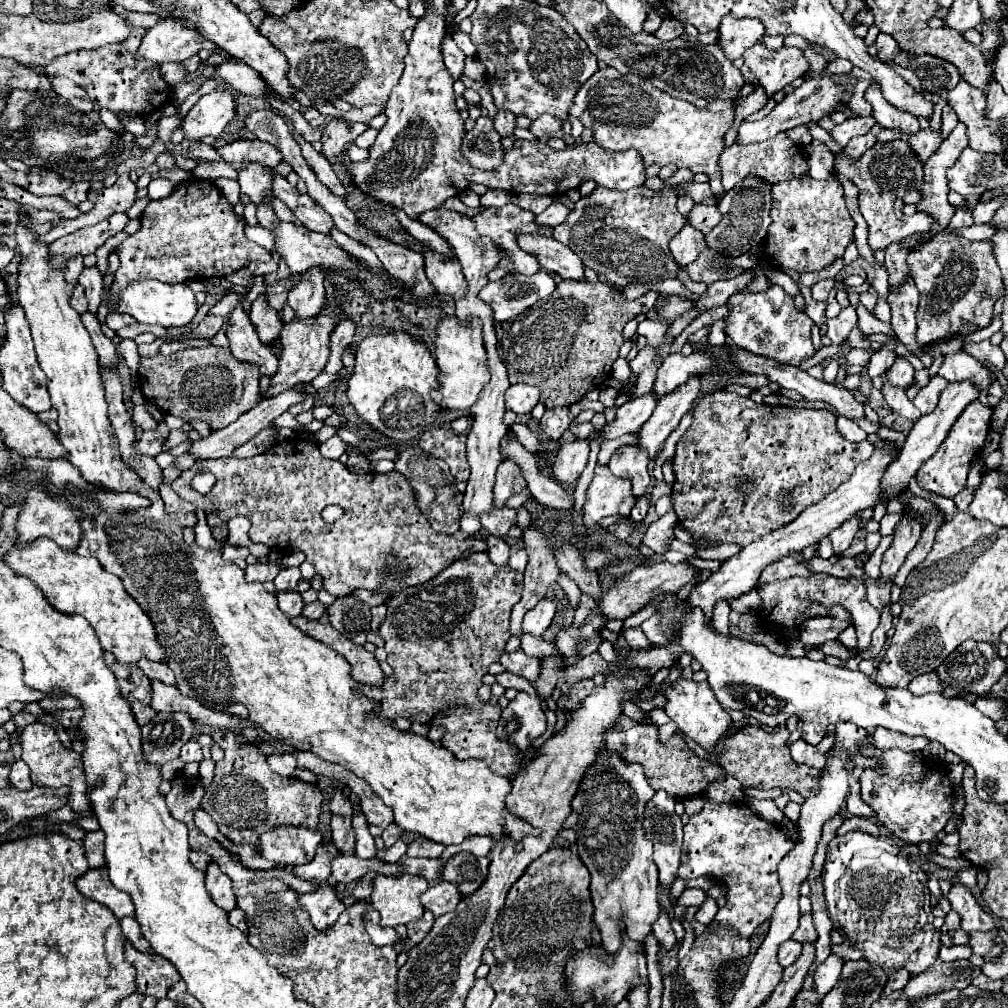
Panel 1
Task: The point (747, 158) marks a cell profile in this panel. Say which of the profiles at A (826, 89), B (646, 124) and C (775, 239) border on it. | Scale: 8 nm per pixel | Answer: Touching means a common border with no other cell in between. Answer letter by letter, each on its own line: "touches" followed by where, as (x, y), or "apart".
A: touches (760, 142)
B: touches (719, 171)
C: touches (790, 178)

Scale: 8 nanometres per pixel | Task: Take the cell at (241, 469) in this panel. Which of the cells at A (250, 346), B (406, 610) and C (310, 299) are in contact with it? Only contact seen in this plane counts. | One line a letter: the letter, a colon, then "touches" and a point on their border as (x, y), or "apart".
A: apart
B: touches (437, 573)
C: apart

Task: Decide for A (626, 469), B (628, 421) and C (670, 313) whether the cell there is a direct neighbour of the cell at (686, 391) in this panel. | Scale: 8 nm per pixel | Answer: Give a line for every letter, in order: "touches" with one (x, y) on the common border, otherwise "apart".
A: touches (644, 451)
B: touches (650, 416)
C: apart

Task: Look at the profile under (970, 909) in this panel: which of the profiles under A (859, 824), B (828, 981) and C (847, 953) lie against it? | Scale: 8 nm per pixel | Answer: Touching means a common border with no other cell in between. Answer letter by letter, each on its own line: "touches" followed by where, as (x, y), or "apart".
A: apart
B: apart
C: apart

